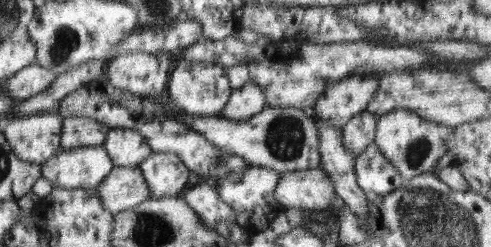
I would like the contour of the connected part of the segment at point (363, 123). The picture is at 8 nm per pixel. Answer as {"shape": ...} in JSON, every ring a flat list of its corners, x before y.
{"shape":[[362,112,353,116,341,129,343,145,356,158,370,143,374,142,377,118,374,113]]}

